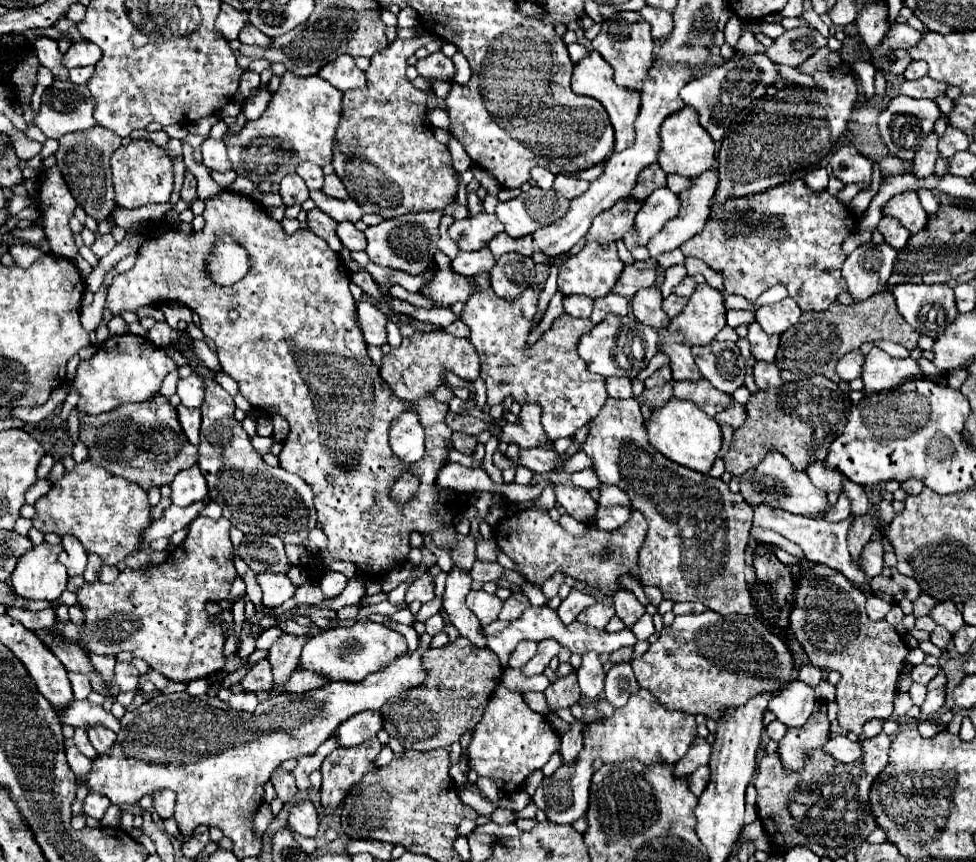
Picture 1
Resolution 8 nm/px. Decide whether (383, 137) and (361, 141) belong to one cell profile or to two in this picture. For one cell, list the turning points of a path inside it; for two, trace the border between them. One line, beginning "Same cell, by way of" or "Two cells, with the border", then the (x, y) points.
Same cell, by way of (372, 140)

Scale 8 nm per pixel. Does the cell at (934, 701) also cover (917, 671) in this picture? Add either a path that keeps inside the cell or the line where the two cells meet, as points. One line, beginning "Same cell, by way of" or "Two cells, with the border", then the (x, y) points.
Two cells, with the border (927, 685), (936, 677), (936, 674), (939, 672), (939, 669)

